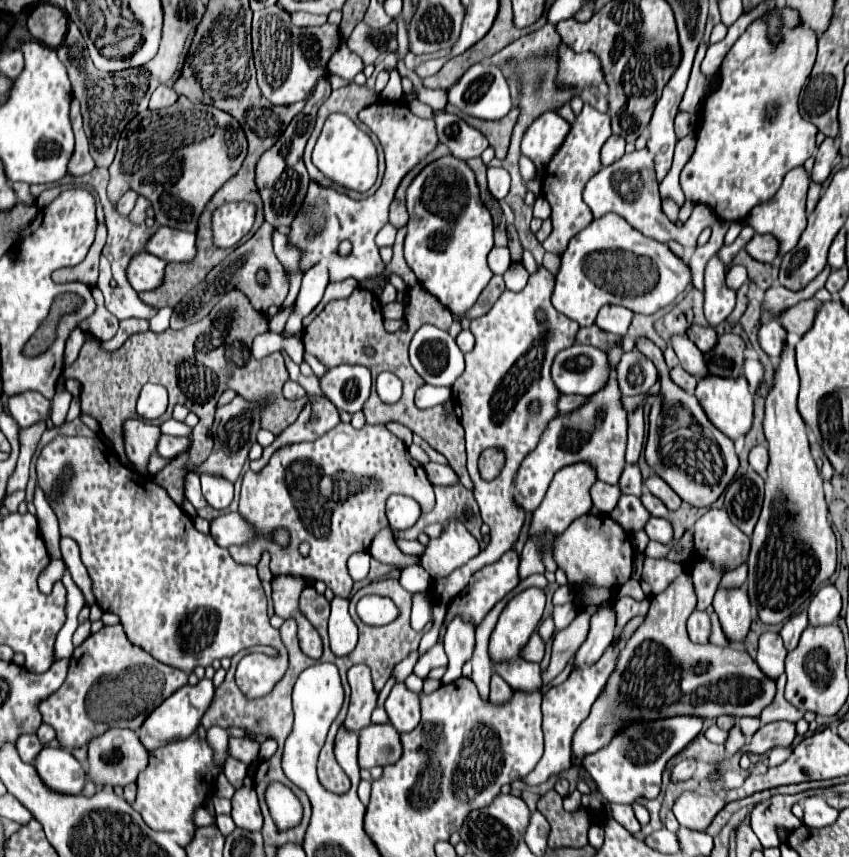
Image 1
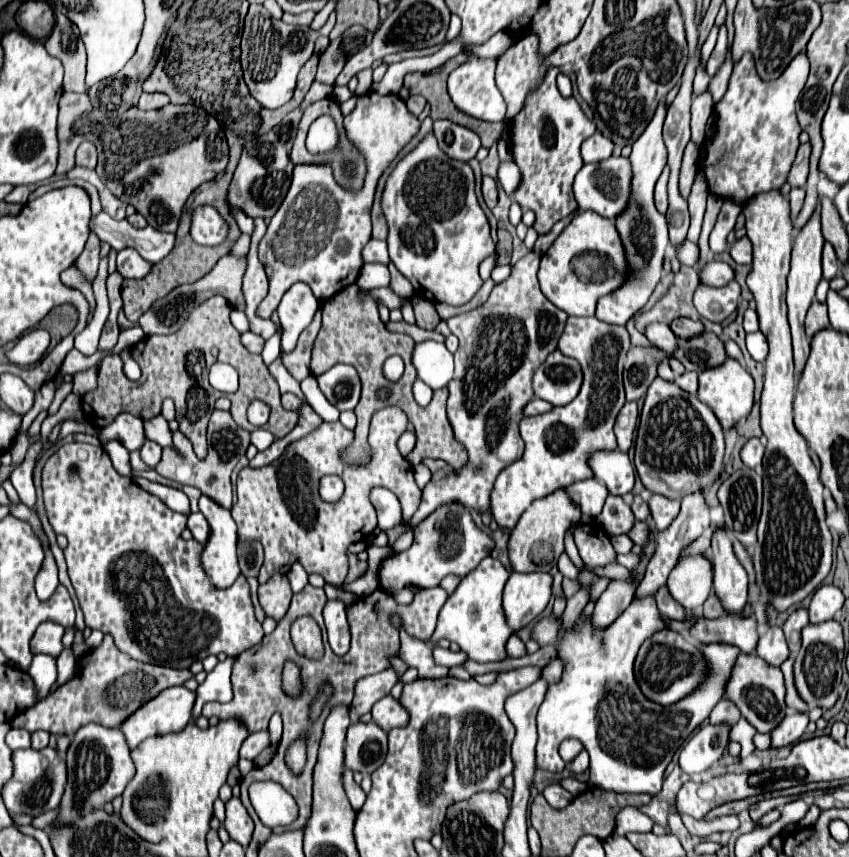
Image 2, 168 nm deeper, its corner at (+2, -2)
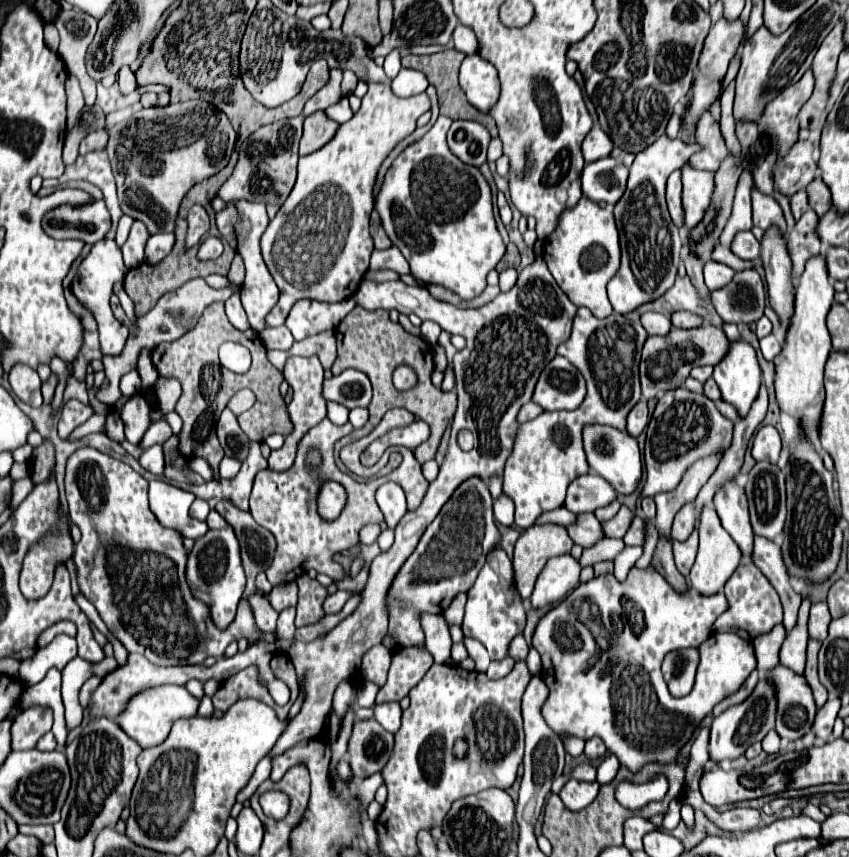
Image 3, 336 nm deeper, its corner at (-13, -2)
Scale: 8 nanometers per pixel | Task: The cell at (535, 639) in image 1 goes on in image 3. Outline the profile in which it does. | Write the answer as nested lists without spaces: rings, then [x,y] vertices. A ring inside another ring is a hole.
[[[517,635],[509,645],[509,657],[513,657],[515,661],[523,661],[527,657],[527,653],[529,653],[529,645],[525,643],[523,635]]]

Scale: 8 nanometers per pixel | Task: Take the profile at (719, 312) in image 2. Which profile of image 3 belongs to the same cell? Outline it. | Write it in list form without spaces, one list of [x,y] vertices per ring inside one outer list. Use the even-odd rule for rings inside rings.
[[[755,269],[735,273],[733,281],[711,293],[711,303],[725,323],[755,323],[767,301],[765,281]]]

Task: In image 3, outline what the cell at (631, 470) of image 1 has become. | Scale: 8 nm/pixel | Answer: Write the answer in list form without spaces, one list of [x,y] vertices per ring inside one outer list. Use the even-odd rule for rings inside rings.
[[[585,425],[583,427],[583,449],[587,455],[589,469],[601,475],[617,493],[629,495],[637,489],[641,481],[643,463],[641,463],[637,439],[627,435],[627,431],[611,429],[609,425]]]

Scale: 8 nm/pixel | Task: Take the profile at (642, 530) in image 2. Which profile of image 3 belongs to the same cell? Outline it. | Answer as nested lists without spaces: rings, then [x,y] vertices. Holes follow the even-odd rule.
[[[635,515],[627,533],[625,533],[625,537],[623,537],[623,543],[625,545],[643,545],[643,527],[645,527],[643,519]]]

